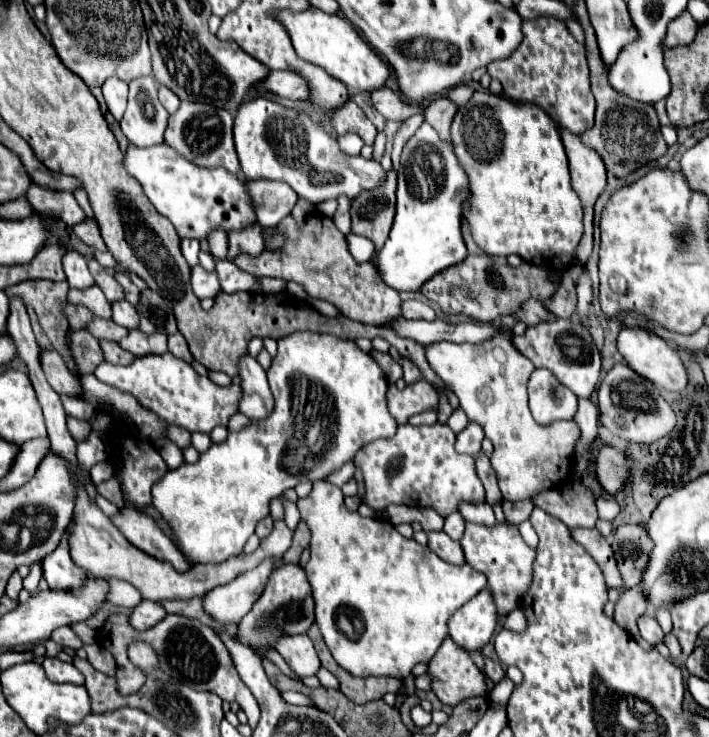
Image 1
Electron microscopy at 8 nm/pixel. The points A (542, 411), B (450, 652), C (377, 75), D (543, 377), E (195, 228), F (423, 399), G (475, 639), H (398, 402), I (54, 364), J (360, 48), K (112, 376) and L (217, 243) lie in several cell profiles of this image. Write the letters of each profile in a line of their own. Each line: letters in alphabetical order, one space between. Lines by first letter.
A D
B
C J
E
F H
G
I
K
L

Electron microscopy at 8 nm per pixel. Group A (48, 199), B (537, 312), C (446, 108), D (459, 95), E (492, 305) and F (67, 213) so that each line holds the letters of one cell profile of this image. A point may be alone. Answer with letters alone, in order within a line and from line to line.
A F
B
C
D
E

